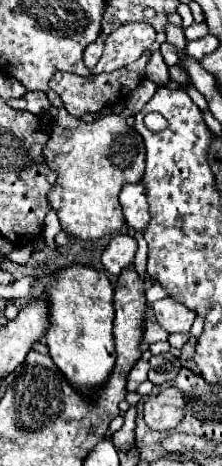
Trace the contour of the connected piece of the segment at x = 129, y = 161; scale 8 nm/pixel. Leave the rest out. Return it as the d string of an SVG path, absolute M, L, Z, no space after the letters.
M60 109L60 115L56 119L56 125L50 133L50 141L44 147L44 157L50 169L58 173L58 181L50 189L50 205L56 209L60 225L64 231L68 231L72 237L78 239L98 239L104 235L118 233L124 227L124 217L118 201L118 193L122 185L126 183L140 183L144 177L144 141L140 133L126 125L124 115L102 115L94 119L92 123L84 123L80 117L70 115L66 109Z

